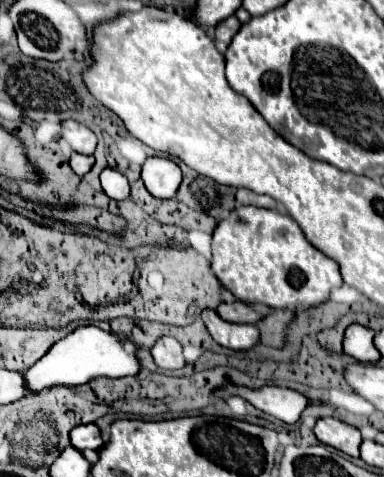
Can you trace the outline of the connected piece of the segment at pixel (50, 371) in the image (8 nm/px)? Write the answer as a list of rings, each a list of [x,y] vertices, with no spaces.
[[[94,325],[78,327],[74,333],[58,341],[50,347],[50,351],[34,363],[26,373],[28,381],[36,385],[36,389],[46,389],[54,385],[82,385],[96,377],[128,377],[136,375],[140,369],[140,363],[134,353],[128,353],[124,349],[124,343],[118,335],[106,333]]]

